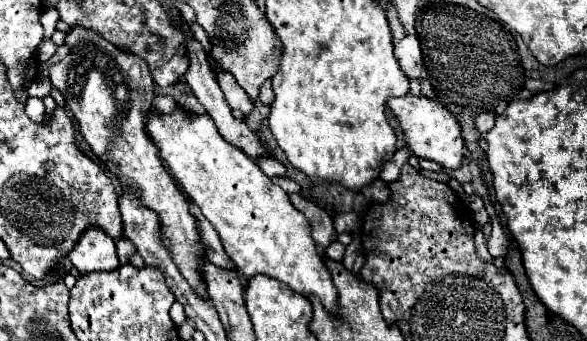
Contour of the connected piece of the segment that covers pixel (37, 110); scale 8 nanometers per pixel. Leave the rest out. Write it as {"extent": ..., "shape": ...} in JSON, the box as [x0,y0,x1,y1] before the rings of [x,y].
{"extent":[25,98,45,122],"shape":[[[29,98],[29,104],[25,106],[25,112],[27,112],[27,116],[29,116],[33,122],[41,122],[43,116],[45,116],[43,100],[41,100],[41,98]]]}

